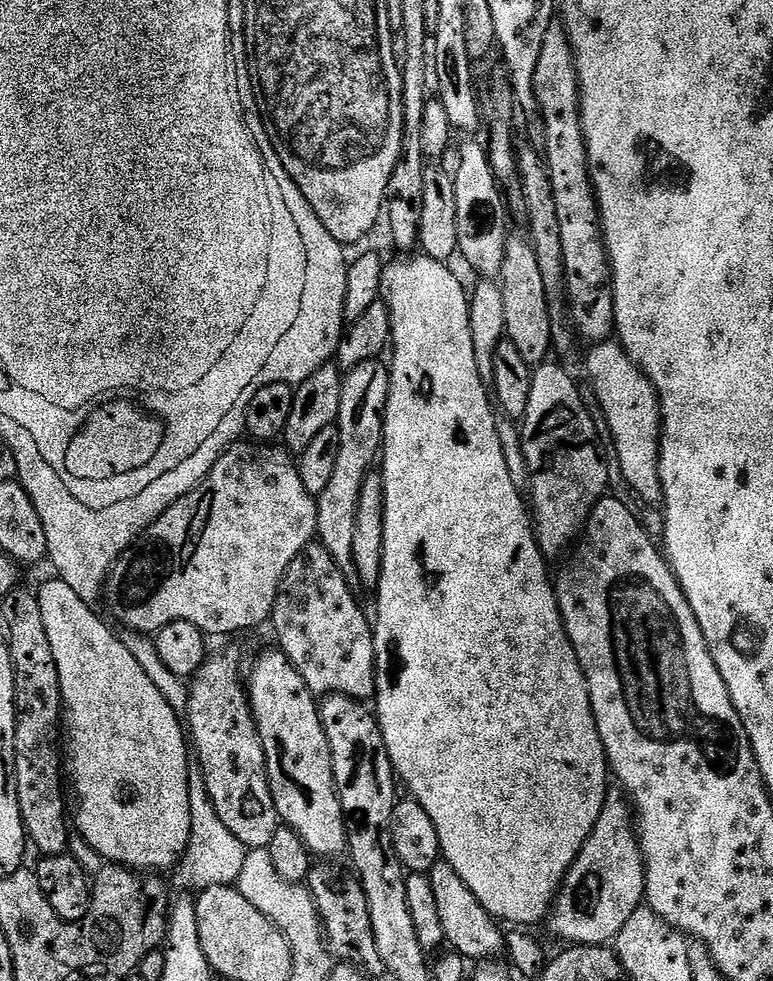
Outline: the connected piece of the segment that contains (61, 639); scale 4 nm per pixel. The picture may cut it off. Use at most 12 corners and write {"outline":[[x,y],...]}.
{"outline":[[35,589],[58,670],[74,828],[175,869],[190,740],[109,621]]}

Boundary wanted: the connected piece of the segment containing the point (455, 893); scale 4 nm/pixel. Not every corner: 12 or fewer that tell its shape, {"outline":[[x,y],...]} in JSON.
{"outline":[[458,878],[430,879],[445,941],[472,962],[505,951],[505,929]]}

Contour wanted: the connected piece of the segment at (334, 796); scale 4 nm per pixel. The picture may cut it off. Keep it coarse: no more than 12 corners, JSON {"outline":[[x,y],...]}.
{"outline":[[279,650],[248,699],[281,821],[313,857],[348,846],[317,697]]}

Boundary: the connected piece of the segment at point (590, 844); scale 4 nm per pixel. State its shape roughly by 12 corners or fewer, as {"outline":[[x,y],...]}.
{"outline":[[609,791],[552,932],[608,946],[644,900],[634,809]]}

